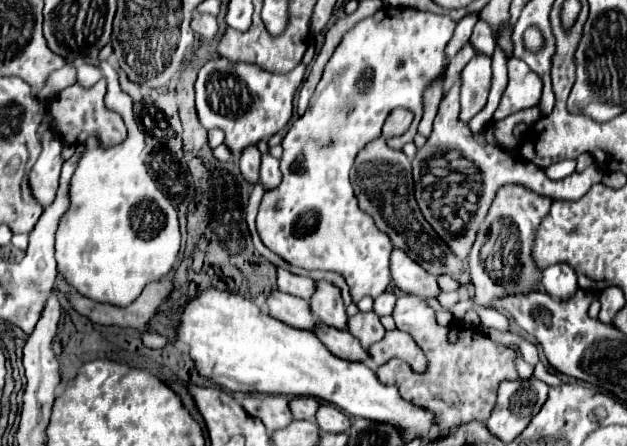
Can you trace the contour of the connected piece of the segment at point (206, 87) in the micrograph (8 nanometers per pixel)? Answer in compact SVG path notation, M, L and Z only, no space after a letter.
M215 57L199 69L195 81L199 121L205 129L223 129L227 147L239 155L245 145L269 139L289 123L293 111L293 95L301 85L303 75L305 65L299 65L291 73L277 75L257 69L257 65L245 65L225 57Z

